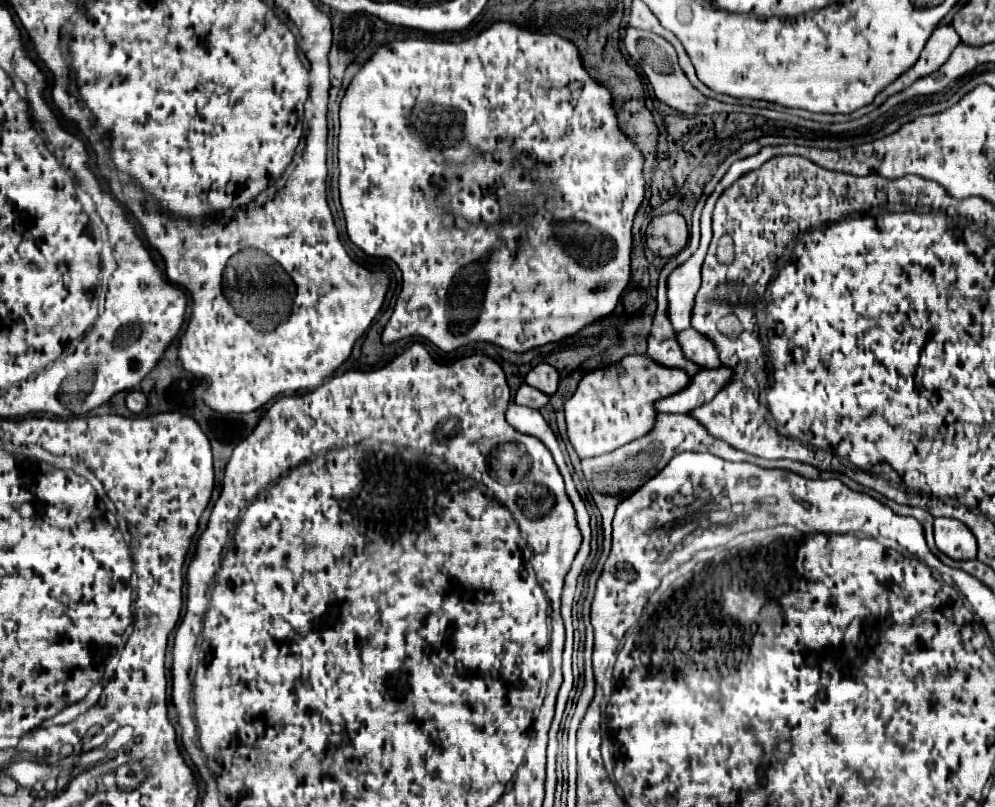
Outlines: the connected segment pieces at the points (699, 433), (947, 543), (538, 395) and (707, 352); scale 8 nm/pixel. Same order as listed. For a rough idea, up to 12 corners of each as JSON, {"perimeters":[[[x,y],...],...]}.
{"perimeters":[[[685,414],[605,456],[583,460],[603,516],[605,552],[619,500],[659,474],[675,454],[709,452],[729,462],[787,470],[717,440]],[[937,518],[937,548],[973,560],[977,540],[959,520]],[[521,384],[515,402],[539,410],[549,396],[529,384]],[[693,328],[677,338],[689,360],[703,368],[721,366],[719,352]]]}

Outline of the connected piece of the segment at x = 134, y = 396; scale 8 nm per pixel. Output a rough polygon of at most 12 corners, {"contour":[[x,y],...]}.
{"contour":[[141,392],[127,394],[127,408],[139,414],[147,406]]}

